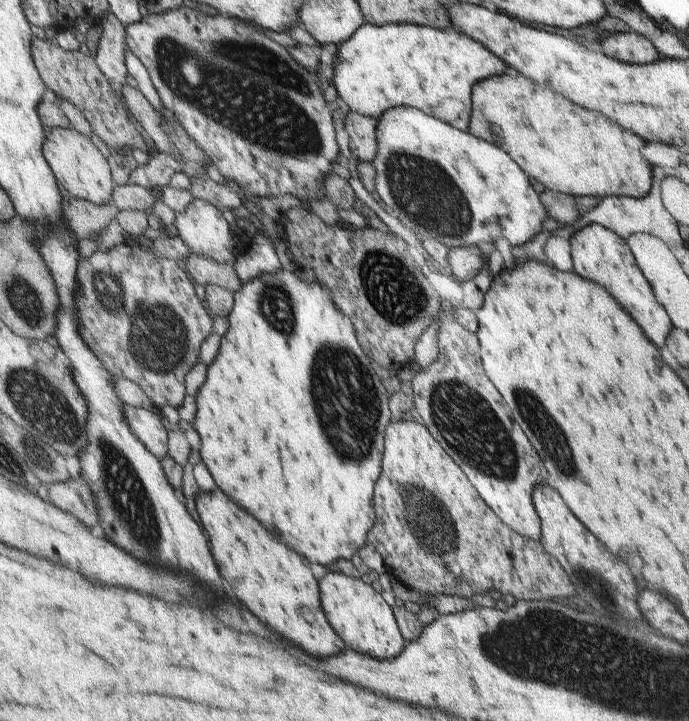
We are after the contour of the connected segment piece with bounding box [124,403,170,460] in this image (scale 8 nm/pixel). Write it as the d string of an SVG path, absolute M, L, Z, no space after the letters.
M125 403L124 415L136 436L154 455L157 455L158 459L163 460L169 456L170 426L163 426L160 414Z

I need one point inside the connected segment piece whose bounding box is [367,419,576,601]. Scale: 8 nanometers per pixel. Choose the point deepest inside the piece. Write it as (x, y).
(435, 534)

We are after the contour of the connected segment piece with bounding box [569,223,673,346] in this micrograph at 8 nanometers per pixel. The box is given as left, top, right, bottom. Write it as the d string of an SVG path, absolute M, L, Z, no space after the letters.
M593 223L573 234L569 238L569 242L573 270L581 278L599 284L608 290L613 298L617 298L617 302L621 302L621 306L625 306L625 310L629 310L629 314L633 314L633 318L637 318L637 326L641 326L641 330L645 330L645 334L649 334L649 340L655 346L666 344L667 336L673 329L672 321L668 317L667 311L653 297L651 287L635 265L635 259L633 259L625 240L612 230Z

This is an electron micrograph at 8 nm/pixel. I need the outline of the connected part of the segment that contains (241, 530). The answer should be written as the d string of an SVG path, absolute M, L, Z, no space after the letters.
M223 490L199 494L197 506L199 506L201 520L205 524L205 530L209 532L209 538L213 544L213 556L217 558L217 564L221 566L221 574L223 574L223 578L227 578L227 582L231 584L231 588L239 596L239 600L245 598L245 604L253 610L253 614L257 614L275 632L279 630L279 634L283 634L291 642L303 646L313 656L323 658L323 656L343 652L344 644L329 626L319 604L317 582L313 578L313 573L317 569L311 562L305 556L291 550L289 546L285 546L281 540L277 540L277 536L273 536L253 514L249 514L239 504L235 504L227 494L223 494Z

